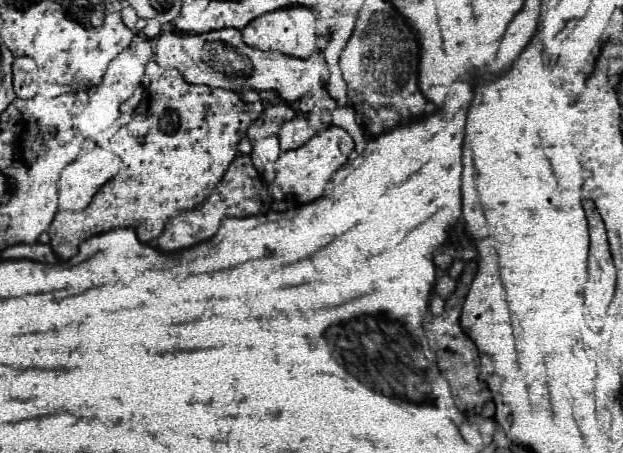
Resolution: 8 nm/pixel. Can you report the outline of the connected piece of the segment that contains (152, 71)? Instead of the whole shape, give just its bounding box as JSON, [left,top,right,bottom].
[142,60,164,88]

